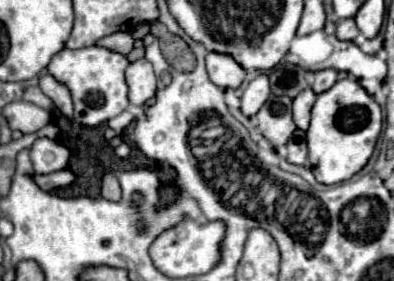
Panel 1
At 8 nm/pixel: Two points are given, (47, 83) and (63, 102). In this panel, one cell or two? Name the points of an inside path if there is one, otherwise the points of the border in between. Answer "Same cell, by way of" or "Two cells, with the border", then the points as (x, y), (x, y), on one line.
Same cell, by way of (53, 94)

